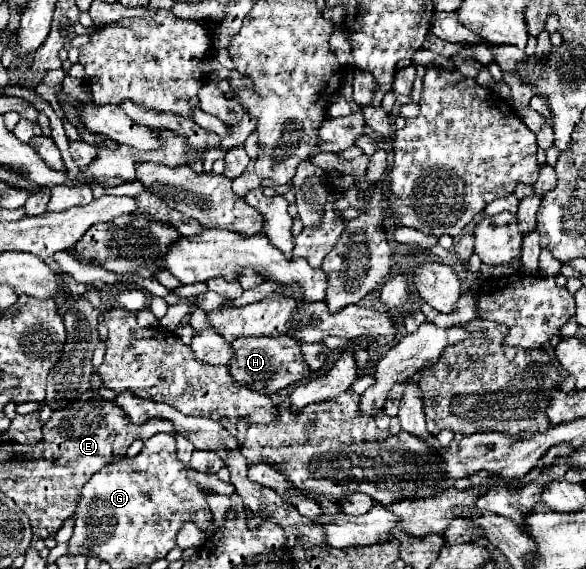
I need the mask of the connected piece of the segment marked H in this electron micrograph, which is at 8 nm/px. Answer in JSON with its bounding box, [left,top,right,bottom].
[228,336,310,396]

